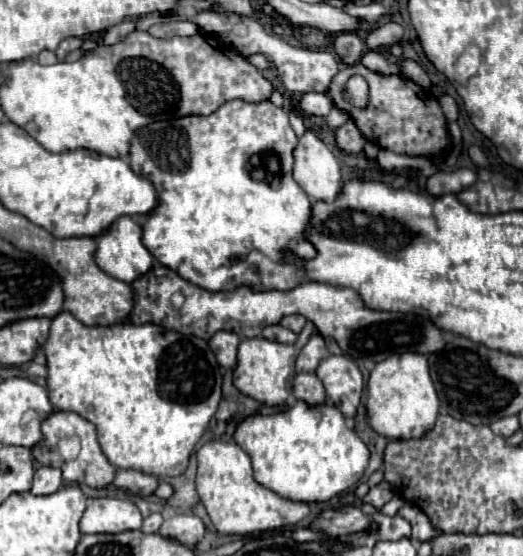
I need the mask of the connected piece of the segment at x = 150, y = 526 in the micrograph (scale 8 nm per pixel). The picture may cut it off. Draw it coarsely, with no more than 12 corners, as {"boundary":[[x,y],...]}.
{"boundary":[[153,512],[143,520],[141,530],[153,534],[159,530],[163,516]]}

